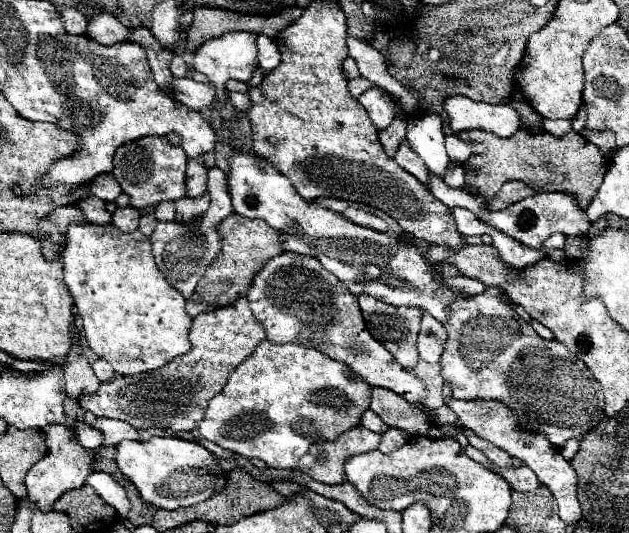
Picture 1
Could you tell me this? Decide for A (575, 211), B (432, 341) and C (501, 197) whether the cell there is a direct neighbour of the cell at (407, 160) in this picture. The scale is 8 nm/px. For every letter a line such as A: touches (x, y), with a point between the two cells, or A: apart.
A: touches (426, 177)
B: apart
C: apart

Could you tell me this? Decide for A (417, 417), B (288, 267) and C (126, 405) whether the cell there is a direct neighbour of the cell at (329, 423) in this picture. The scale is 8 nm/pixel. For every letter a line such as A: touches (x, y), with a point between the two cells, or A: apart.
A: touches (369, 397)
B: touches (325, 355)
C: touches (226, 381)

